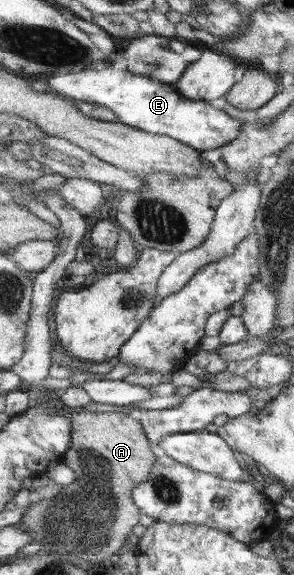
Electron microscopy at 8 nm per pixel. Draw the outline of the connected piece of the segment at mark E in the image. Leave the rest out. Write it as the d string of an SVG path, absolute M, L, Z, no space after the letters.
M110 64L102 68L85 69L79 73L63 72L52 75L48 79L48 85L52 92L61 96L108 107L115 112L118 121L125 125L136 127L154 135L165 135L172 139L177 139L201 151L222 148L235 141L235 139L239 139L239 135L243 135L243 129L245 129L246 125L246 123L240 123L232 116L227 115L225 111L222 111L219 103L187 99L187 97L178 92L178 88L174 84L161 83L159 80L151 79L150 76L133 75L130 69L126 71L119 70L113 68Z

